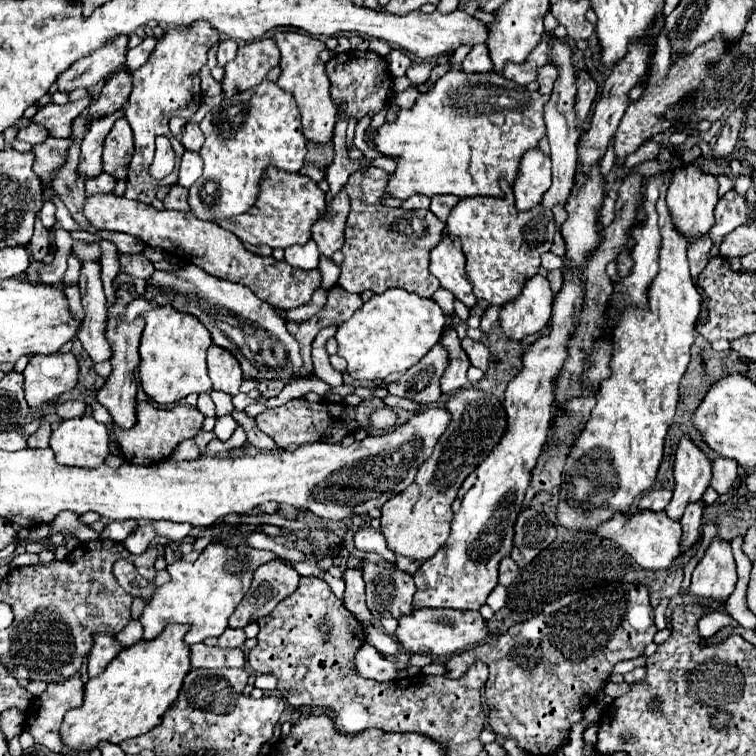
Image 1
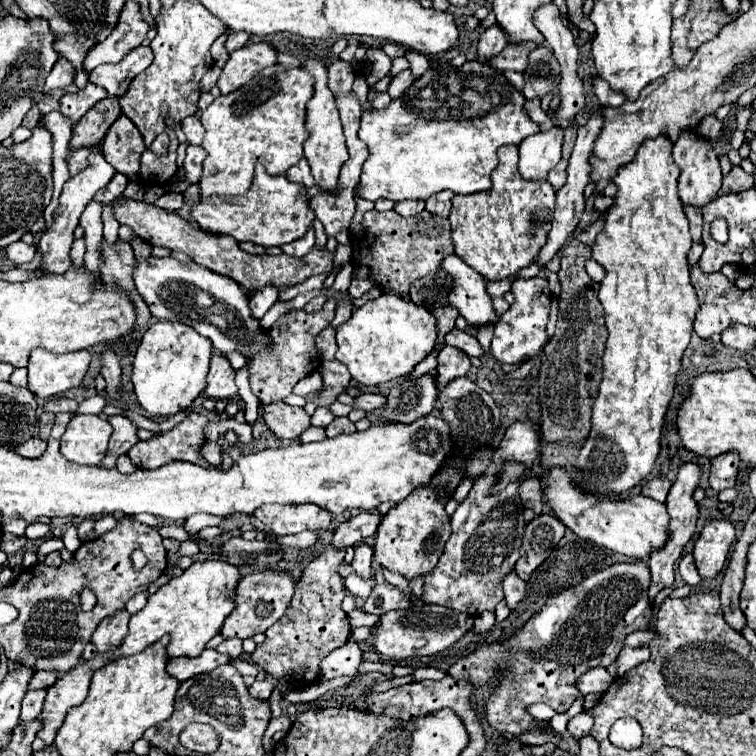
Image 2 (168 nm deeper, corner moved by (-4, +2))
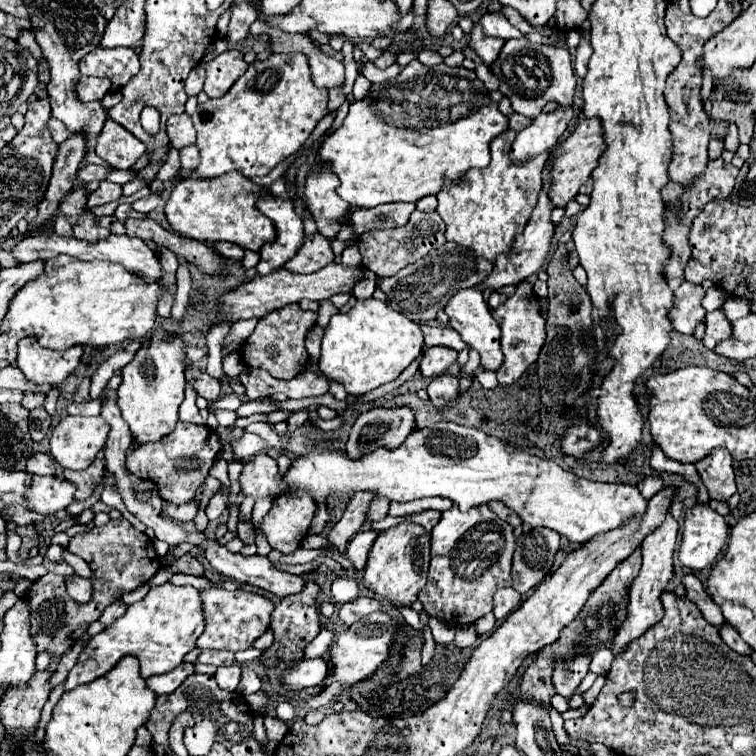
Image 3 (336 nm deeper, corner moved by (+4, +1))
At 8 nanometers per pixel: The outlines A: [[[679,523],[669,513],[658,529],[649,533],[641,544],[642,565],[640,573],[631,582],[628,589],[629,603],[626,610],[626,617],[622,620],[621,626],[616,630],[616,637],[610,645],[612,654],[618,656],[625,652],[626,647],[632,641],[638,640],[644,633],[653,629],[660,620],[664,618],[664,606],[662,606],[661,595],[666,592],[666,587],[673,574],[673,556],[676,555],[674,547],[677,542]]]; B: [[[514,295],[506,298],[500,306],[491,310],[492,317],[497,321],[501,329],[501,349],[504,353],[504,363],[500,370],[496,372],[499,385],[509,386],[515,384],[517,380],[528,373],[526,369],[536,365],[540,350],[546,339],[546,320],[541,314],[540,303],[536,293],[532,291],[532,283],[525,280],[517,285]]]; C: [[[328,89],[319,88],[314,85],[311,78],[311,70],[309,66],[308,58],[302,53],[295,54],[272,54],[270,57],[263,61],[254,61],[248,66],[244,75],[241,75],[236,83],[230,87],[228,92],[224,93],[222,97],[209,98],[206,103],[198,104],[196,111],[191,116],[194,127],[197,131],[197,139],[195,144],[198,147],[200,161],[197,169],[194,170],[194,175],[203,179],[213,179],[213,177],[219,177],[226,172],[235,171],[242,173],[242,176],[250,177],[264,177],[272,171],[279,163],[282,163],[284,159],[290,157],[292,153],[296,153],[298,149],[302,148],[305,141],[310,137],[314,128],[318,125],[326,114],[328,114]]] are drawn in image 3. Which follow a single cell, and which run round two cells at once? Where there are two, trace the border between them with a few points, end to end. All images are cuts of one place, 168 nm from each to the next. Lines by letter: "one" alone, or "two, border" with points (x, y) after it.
A: one
B: one
C: one

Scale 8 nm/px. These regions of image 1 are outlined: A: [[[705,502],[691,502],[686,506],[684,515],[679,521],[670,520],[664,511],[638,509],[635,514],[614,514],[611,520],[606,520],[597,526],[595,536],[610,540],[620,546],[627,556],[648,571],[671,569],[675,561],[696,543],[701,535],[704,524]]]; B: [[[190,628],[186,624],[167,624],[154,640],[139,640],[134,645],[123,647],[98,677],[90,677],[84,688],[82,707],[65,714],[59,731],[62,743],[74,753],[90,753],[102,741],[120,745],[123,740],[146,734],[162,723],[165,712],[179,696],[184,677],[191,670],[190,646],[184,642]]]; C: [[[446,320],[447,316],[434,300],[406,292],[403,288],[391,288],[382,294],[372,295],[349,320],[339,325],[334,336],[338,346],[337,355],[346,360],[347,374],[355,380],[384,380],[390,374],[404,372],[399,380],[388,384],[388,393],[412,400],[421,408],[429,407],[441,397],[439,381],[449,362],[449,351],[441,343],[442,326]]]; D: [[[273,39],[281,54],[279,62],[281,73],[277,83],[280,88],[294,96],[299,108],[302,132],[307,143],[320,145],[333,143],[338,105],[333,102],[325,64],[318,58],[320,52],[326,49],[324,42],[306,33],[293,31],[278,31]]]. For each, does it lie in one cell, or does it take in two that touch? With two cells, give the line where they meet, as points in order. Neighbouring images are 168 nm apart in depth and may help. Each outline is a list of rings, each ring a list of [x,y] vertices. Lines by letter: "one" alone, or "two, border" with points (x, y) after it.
A: two, border (679, 520), (681, 526), (681, 554)
B: one
C: two, border (440, 343), (436, 343), (420, 361), (404, 372)
D: one

